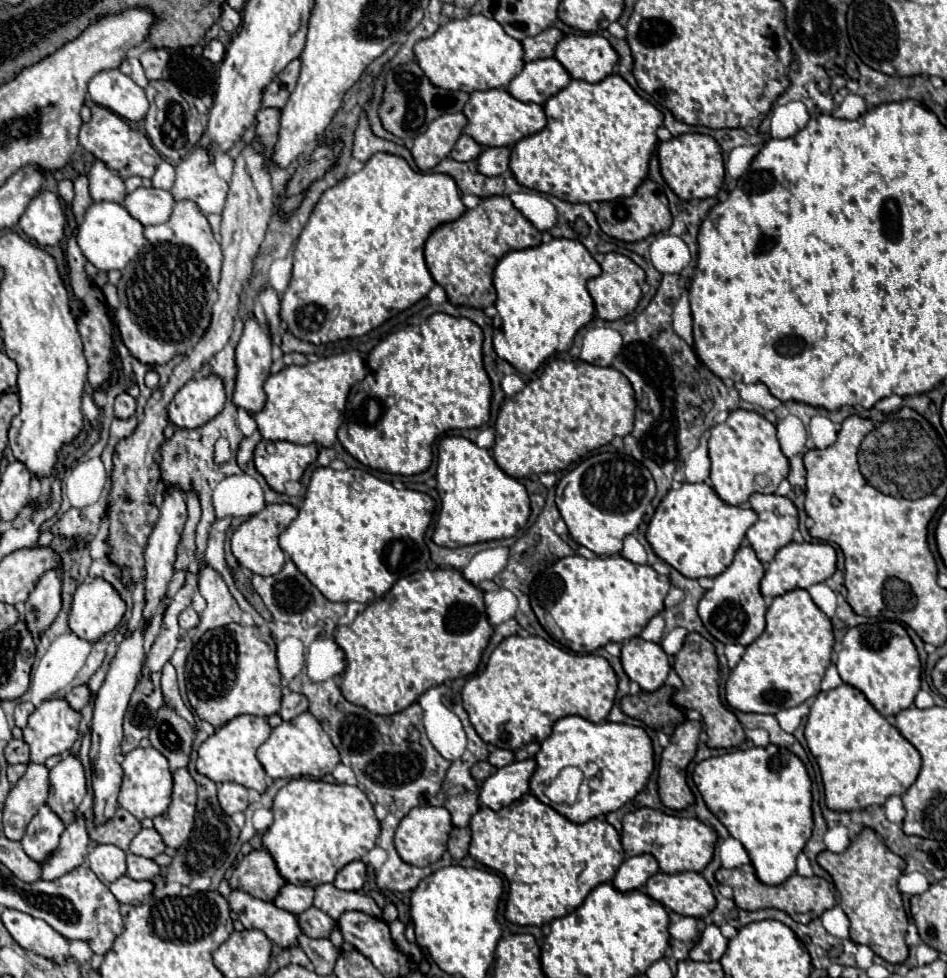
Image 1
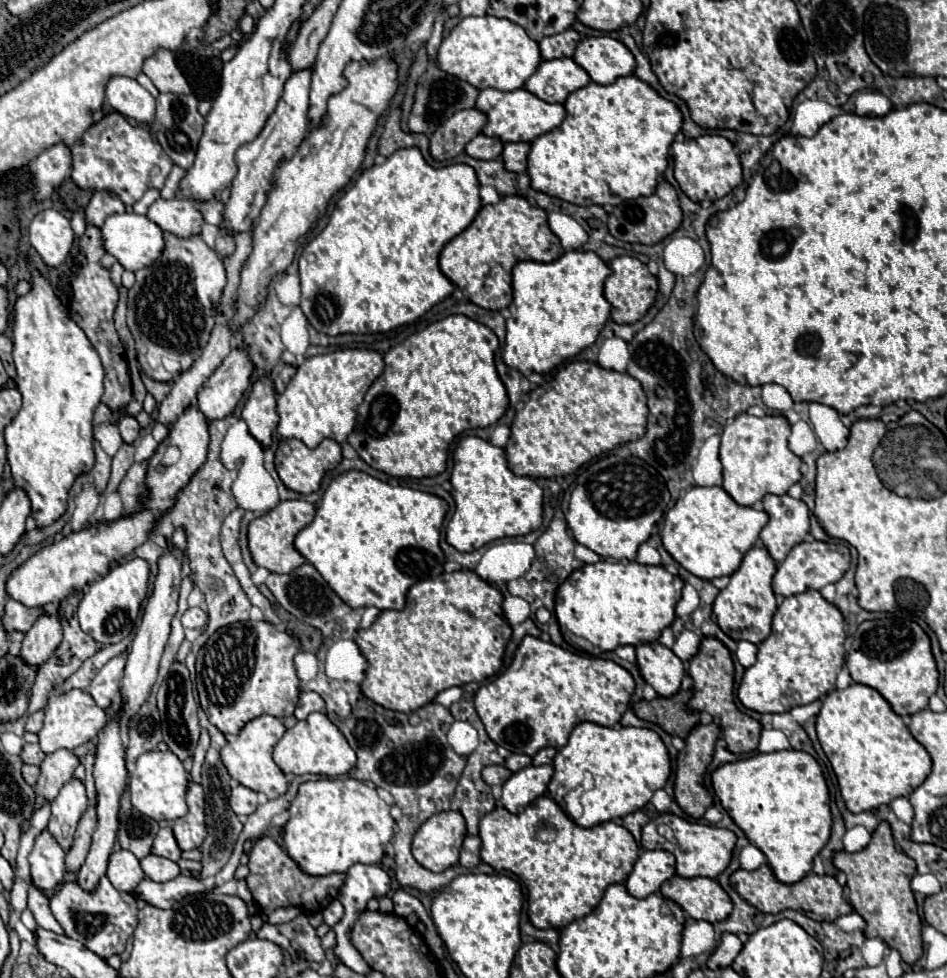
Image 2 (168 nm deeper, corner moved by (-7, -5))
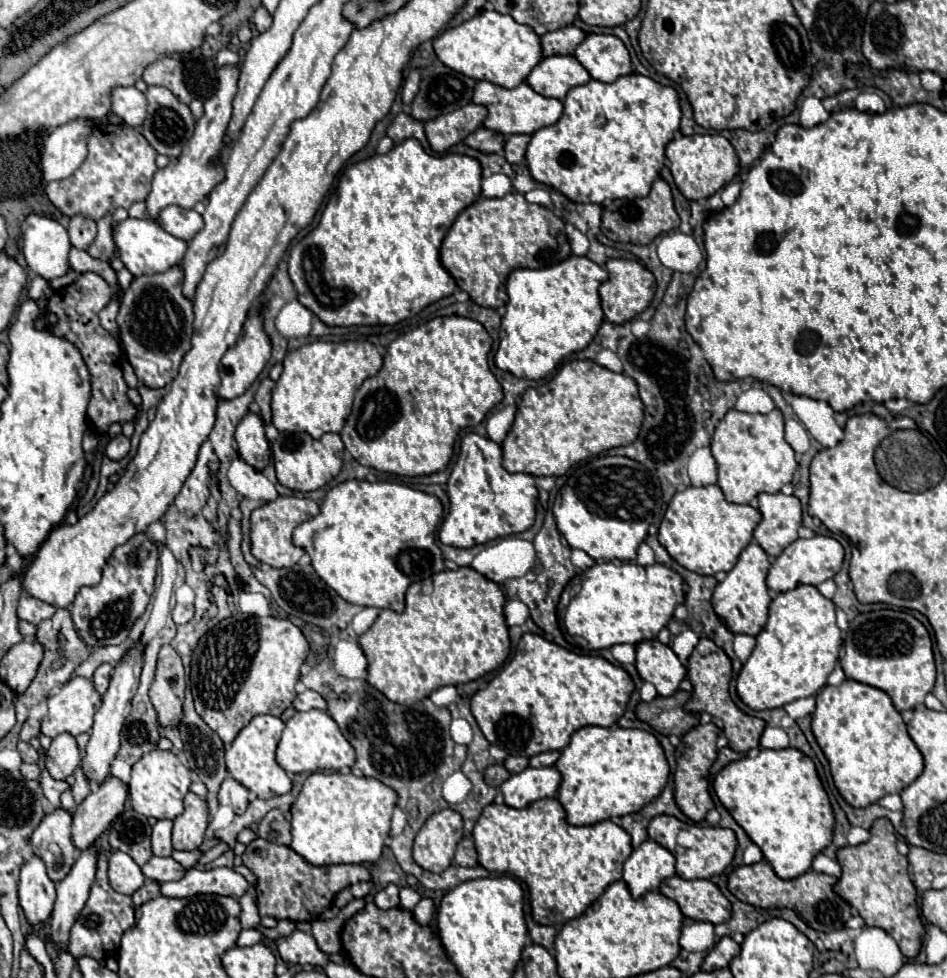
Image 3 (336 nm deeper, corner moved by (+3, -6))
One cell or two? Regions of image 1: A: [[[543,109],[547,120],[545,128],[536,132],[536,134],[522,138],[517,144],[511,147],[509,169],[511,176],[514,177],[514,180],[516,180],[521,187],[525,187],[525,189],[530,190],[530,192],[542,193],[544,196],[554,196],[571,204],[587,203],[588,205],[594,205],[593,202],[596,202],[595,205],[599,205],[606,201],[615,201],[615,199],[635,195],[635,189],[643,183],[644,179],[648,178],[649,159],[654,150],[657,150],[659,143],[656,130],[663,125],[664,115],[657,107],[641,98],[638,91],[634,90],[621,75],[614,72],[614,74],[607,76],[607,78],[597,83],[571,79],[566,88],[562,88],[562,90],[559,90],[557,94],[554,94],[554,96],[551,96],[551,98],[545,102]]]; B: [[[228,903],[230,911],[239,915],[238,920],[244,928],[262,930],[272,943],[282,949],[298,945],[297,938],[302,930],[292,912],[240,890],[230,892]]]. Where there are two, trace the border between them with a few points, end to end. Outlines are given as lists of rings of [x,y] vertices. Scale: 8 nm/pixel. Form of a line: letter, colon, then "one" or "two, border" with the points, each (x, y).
A: one
B: one

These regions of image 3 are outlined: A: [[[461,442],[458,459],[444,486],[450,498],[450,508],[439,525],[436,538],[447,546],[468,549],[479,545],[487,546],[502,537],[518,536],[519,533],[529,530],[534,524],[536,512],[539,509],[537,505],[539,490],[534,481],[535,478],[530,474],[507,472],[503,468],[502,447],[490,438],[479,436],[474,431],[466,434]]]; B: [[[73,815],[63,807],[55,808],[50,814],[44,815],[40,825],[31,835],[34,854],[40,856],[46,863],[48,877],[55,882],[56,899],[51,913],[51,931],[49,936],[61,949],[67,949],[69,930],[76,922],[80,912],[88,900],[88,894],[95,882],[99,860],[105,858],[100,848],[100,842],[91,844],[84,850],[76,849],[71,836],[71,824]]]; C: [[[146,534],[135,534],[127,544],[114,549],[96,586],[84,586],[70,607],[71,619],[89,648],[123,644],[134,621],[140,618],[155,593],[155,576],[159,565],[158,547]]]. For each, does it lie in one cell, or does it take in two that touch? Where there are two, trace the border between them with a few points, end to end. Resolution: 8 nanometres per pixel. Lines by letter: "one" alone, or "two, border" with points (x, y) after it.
A: one
B: two, border (80, 850), (69, 871), (60, 881), (55, 883)
C: one

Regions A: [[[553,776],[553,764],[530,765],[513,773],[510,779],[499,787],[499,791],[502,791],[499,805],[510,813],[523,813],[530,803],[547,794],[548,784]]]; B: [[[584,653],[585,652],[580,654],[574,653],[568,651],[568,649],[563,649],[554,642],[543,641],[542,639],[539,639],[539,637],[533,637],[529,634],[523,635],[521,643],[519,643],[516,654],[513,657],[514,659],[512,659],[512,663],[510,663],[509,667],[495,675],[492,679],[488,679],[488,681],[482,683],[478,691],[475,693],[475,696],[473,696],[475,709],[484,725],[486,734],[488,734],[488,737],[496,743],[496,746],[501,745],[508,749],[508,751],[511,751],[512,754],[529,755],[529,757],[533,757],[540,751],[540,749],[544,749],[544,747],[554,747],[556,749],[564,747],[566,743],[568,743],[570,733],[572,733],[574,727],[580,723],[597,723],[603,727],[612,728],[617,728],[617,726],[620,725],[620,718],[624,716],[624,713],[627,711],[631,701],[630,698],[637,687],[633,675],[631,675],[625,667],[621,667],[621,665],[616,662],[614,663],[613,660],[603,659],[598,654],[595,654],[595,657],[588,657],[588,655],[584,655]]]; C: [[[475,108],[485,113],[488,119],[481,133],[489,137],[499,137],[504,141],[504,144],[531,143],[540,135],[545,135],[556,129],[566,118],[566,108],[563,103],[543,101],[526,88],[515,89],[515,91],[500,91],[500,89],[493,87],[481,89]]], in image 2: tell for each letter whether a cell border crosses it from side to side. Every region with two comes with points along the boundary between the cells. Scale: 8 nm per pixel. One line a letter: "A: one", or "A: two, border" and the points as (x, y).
A: one
B: one
C: one

